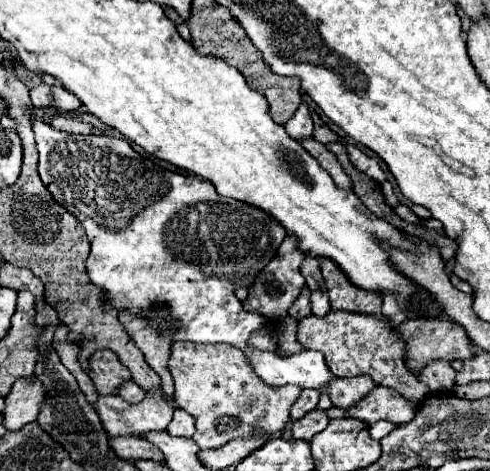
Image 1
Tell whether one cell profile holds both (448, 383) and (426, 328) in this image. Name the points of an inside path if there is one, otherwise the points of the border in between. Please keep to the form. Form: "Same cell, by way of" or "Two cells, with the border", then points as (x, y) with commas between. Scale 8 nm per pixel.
Two cells, with the border (416, 374), (418, 374), (419, 369), (421, 367), (424, 367), (428, 362), (431, 362), (432, 360), (444, 359), (451, 362)

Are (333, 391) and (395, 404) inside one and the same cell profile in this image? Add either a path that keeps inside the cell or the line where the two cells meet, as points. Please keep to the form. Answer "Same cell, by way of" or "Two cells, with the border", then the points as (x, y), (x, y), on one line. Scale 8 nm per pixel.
Two cells, with the border (335, 407), (340, 407), (344, 410), (351, 410), (351, 407), (356, 407), (361, 402), (361, 399), (363, 399), (363, 397), (366, 397), (376, 386)

